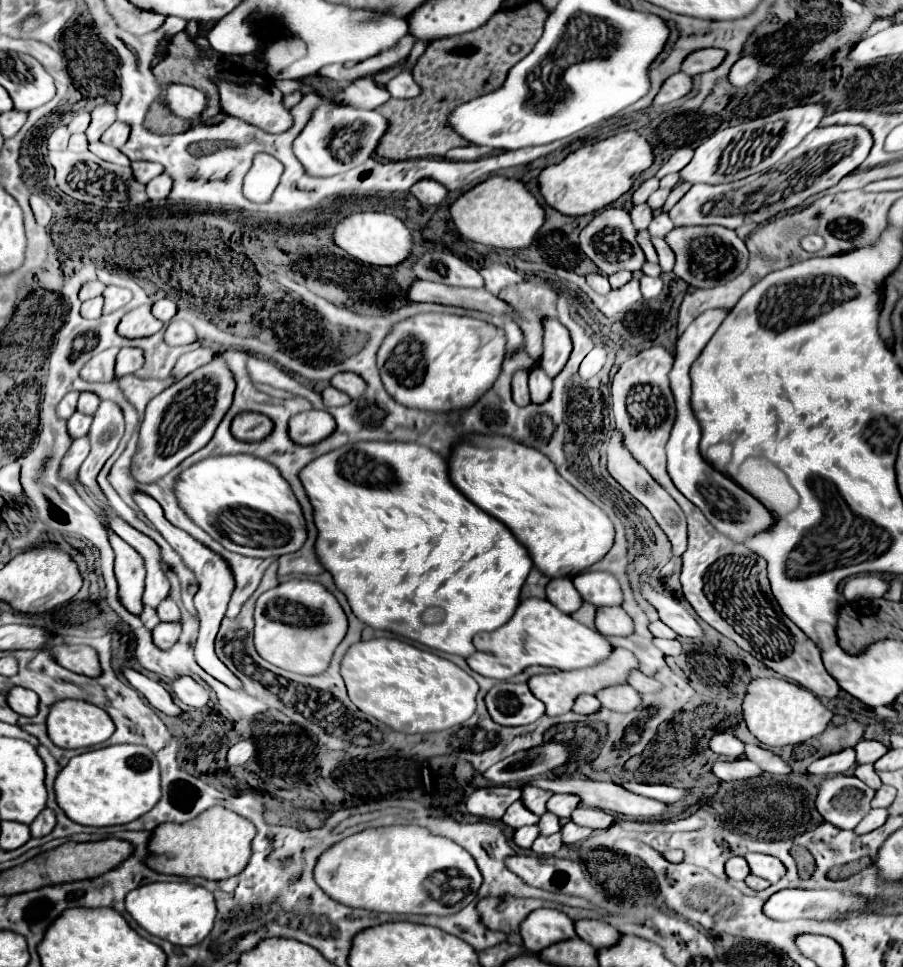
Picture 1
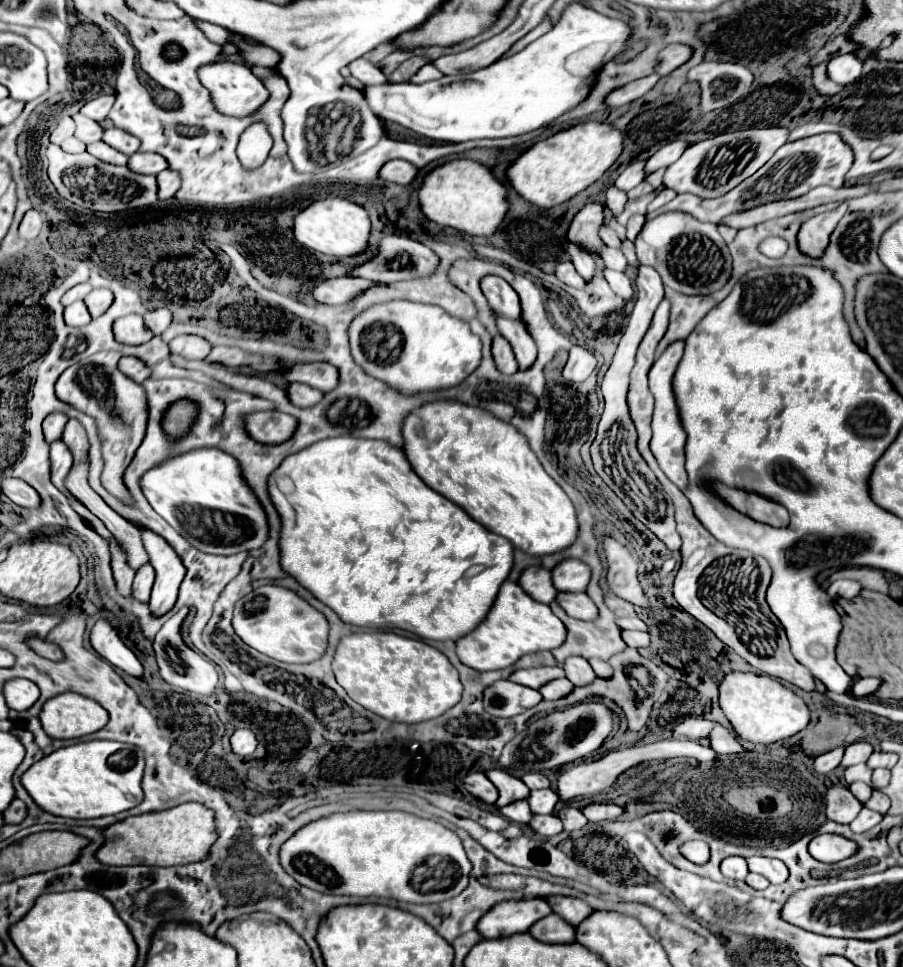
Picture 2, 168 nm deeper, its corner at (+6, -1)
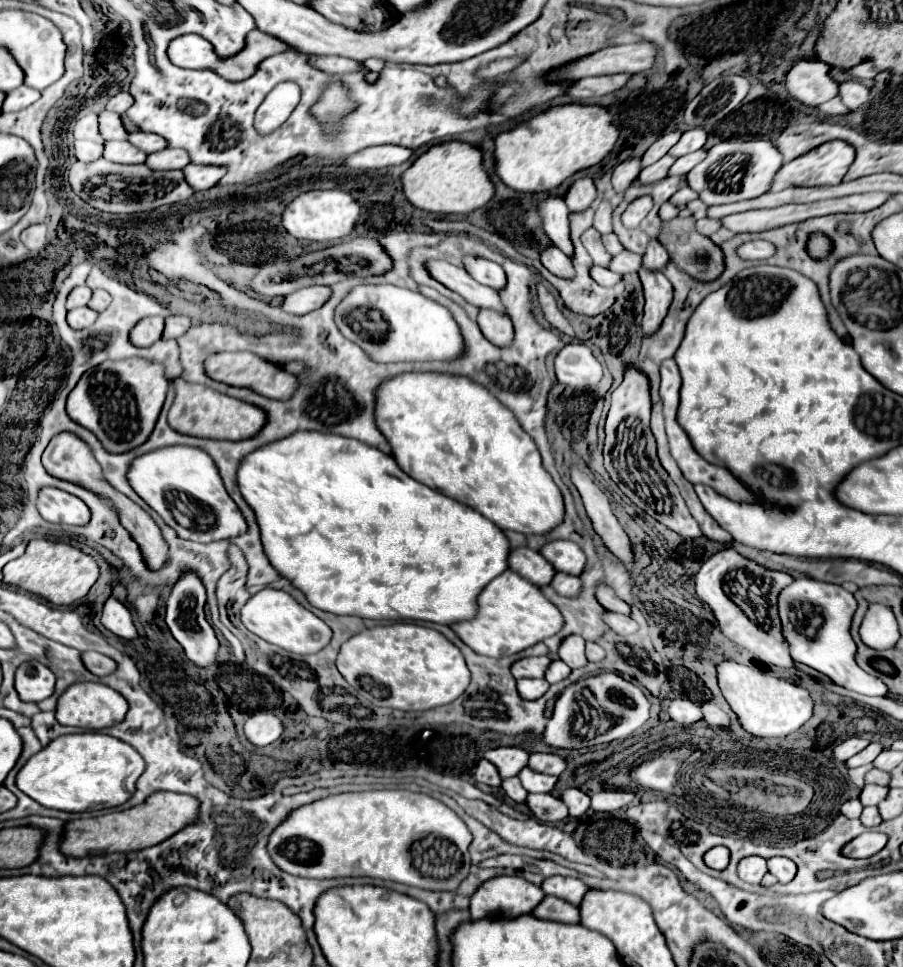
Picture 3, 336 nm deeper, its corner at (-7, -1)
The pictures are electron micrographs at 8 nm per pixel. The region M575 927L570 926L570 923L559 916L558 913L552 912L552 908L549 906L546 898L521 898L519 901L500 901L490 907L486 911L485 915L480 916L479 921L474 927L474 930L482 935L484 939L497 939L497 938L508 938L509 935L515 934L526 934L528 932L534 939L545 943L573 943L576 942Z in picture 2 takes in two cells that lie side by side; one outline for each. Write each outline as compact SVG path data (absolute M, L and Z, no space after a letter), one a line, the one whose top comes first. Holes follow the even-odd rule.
M521 898L519 901L500 901L480 916L474 930L484 939L508 938L526 934L538 919L552 914L546 898Z
M552 912L538 922L529 927L529 934L534 939L545 943L573 943L576 942L575 927L559 916L558 913Z

